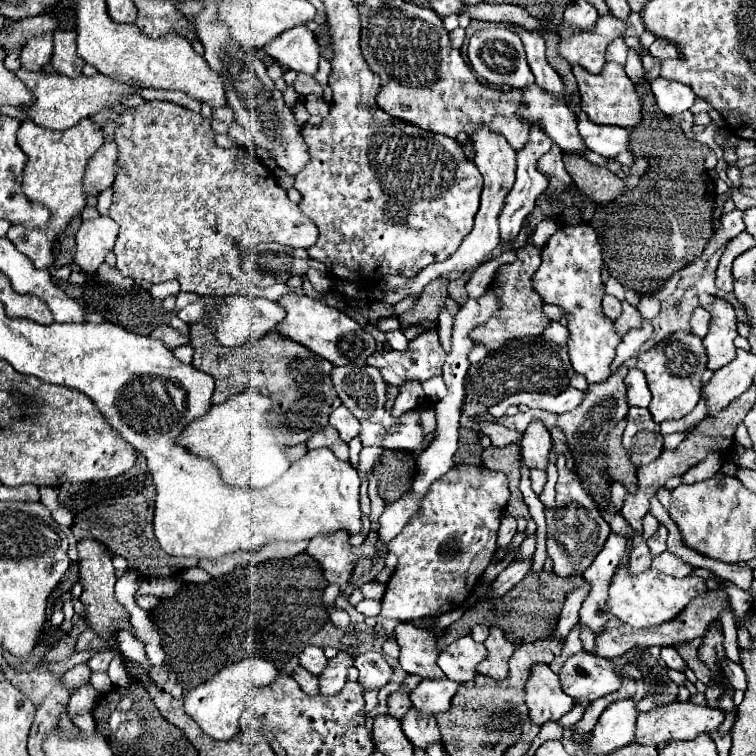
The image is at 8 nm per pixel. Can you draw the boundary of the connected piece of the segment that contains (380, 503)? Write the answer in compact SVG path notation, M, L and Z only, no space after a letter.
M371 470L368 474L369 486L368 486L368 496L371 501L371 512L369 515L370 521L377 521L380 515L384 512L385 502L378 495L378 480L374 476L373 471Z

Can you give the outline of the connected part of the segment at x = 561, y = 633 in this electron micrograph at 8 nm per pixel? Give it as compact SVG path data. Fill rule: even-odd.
M584 584L582 588L572 590L572 592L566 596L566 602L564 602L560 620L558 620L558 628L554 630L554 636L556 636L558 640L562 640L562 646L564 646L564 642L566 642L568 632L572 630L572 626L574 626L576 620L578 620L578 610L580 610L580 606L582 606L582 602L584 602L586 596L588 596L588 584Z

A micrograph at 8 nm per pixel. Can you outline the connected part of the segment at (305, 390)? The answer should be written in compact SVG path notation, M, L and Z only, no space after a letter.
M198 322L190 324L190 346L194 348L192 366L216 380L210 402L222 404L232 394L238 394L240 388L254 386L262 396L270 396L274 412L282 410L282 416L286 416L282 422L286 446L302 444L308 436L328 426L328 414L340 406L340 398L336 396L330 380L330 370L334 366L276 330L270 330L256 342L228 348L216 340L214 330L208 328L208 324Z

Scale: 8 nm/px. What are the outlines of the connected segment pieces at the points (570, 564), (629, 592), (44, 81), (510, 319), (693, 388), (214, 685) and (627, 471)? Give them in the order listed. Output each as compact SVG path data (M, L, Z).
M548 426L550 436L552 436L552 446L556 452L556 468L558 468L558 484L556 484L556 506L546 510L546 552L548 558L554 562L554 574L558 576L576 576L582 574L596 554L602 550L610 528L602 520L596 502L584 492L578 476L572 472L572 466L568 462L568 448L564 448L566 438L562 430L556 426Z
M628 564L620 566L616 574L612 576L610 592L608 592L608 612L616 618L620 618L624 624L630 624L634 628L652 628L666 620L672 620L688 600L702 596L706 592L706 582L698 576L686 576L686 578L674 578L660 574L656 570L646 570L642 574L630 574Z
M24 68L16 70L14 74L34 94L34 102L30 106L20 106L20 108L30 116L32 122L36 122L42 128L50 128L50 130L66 130L66 128L72 128L82 118L90 118L98 110L104 110L108 104L120 102L122 96L130 96L132 94L132 88L134 88L130 84L112 80L110 76L104 76L104 74L96 74L92 78L88 78L84 74L78 76L78 78L68 78L64 74L28 72Z
M530 232L528 240L526 240L526 246L516 250L516 262L500 266L496 270L494 284L498 288L500 308L488 322L476 326L470 332L470 340L474 344L482 344L482 346L486 346L490 350L496 350L508 340L514 340L514 338L520 338L520 336L540 336L548 328L550 320L542 312L544 302L542 302L540 294L532 288L532 276L534 276L538 266L540 266L540 248L536 248L532 244L532 232Z
M684 330L670 334L668 338L660 340L654 348L638 356L636 368L640 368L646 374L646 382L652 392L652 402L648 410L656 422L662 422L666 418L684 418L694 410L694 406L700 400L700 378L706 370L706 360L708 358L702 340Z
M260 658L240 660L216 672L212 680L190 690L184 696L184 710L198 722L204 734L212 736L214 740L228 740L238 732L238 718L244 710L244 702L242 702L244 694L254 688L254 682L256 682L256 688L268 686L276 680L276 676L278 676L278 670L272 664L268 664L268 660L260 660Z
M624 420L608 436L608 454L610 454L608 474L612 476L612 480L624 482L624 486L632 494L638 488L638 484L636 484L636 466L630 462L628 450L624 450L624 446L620 444L620 432L624 432Z

